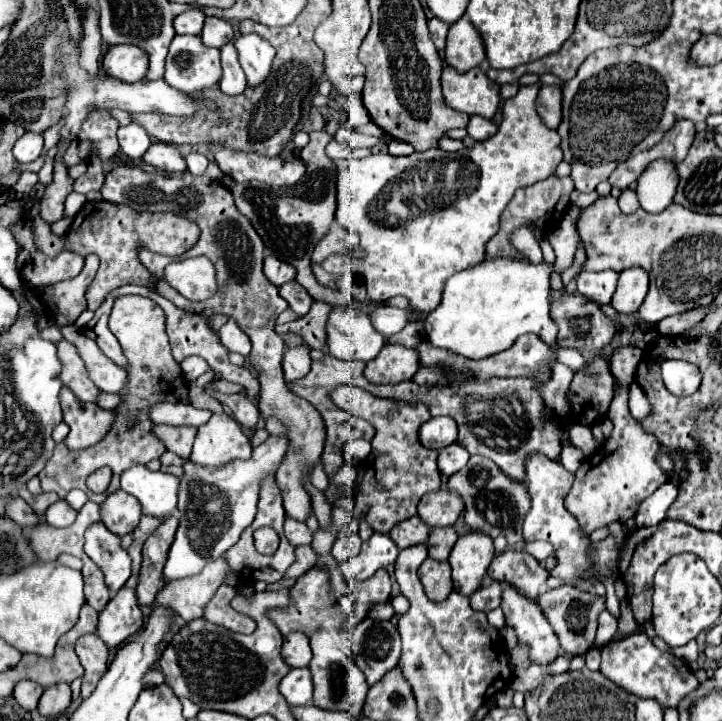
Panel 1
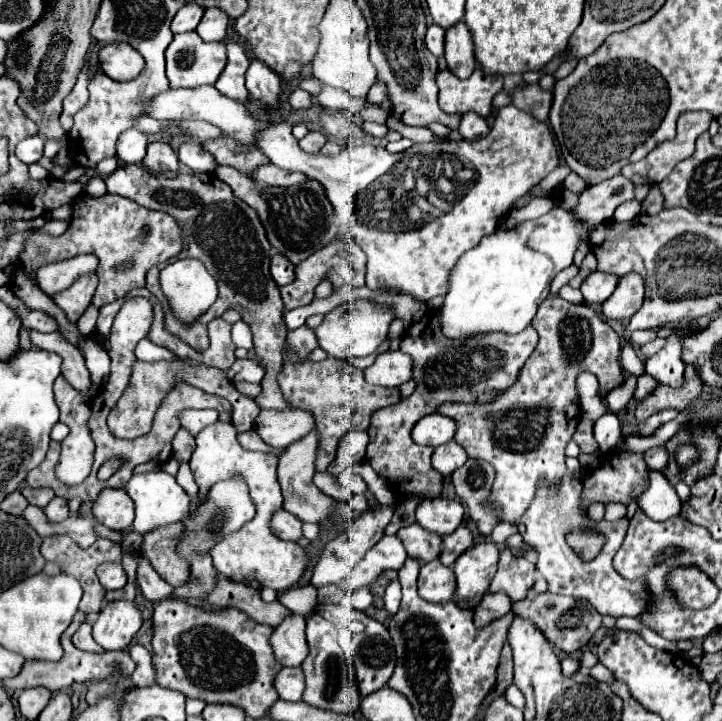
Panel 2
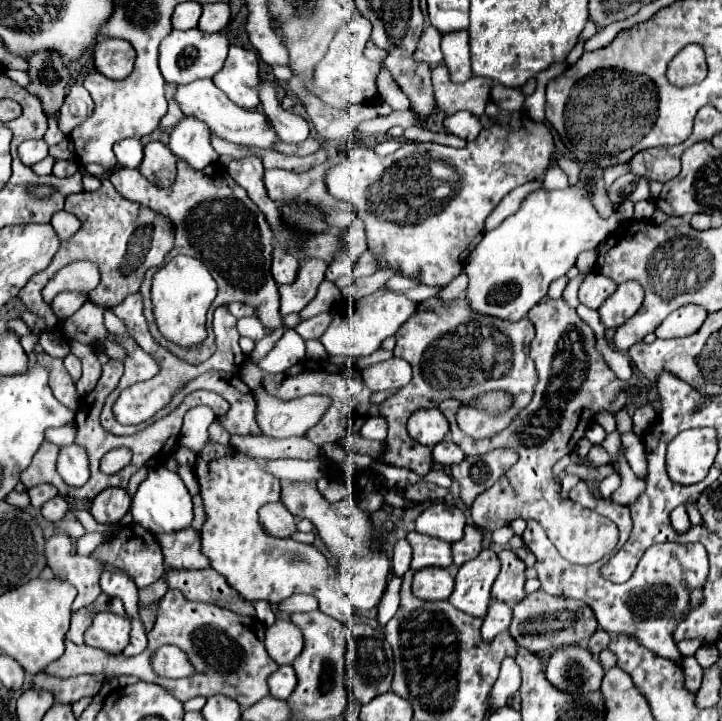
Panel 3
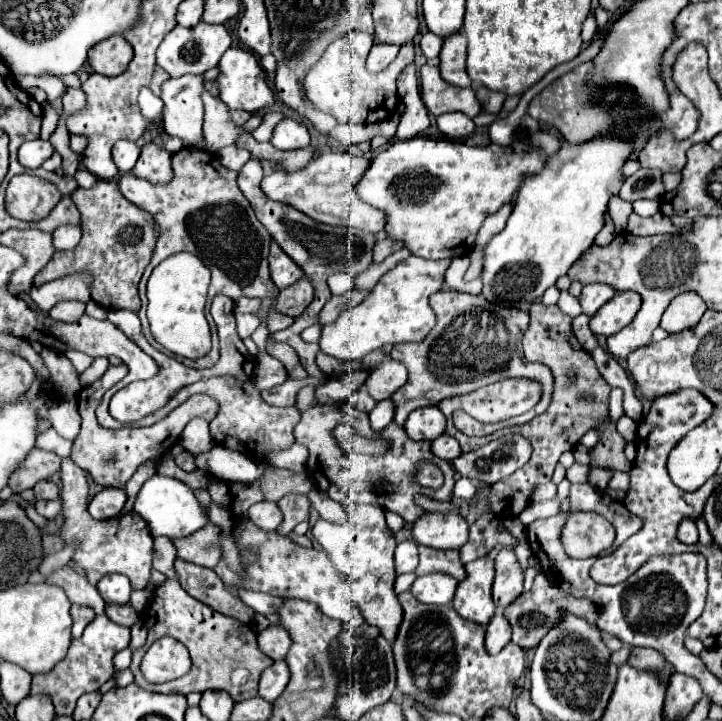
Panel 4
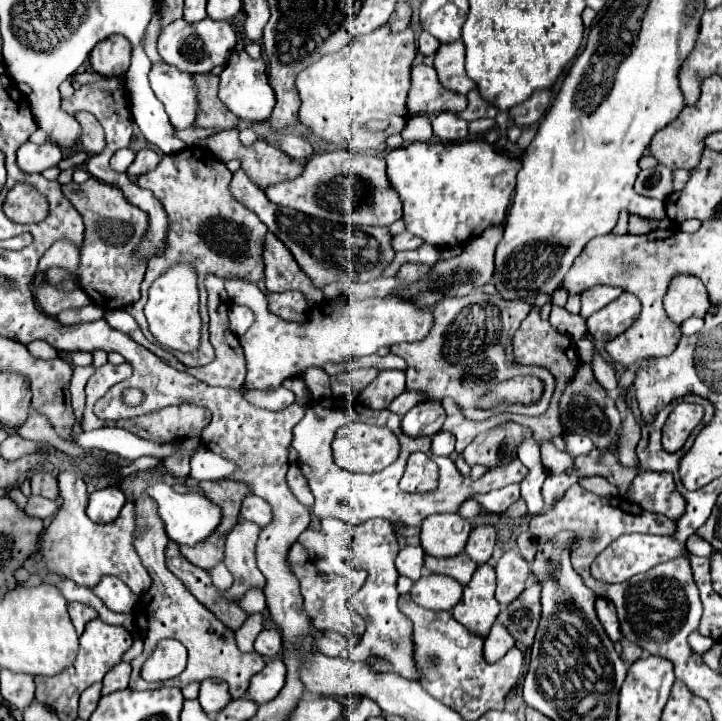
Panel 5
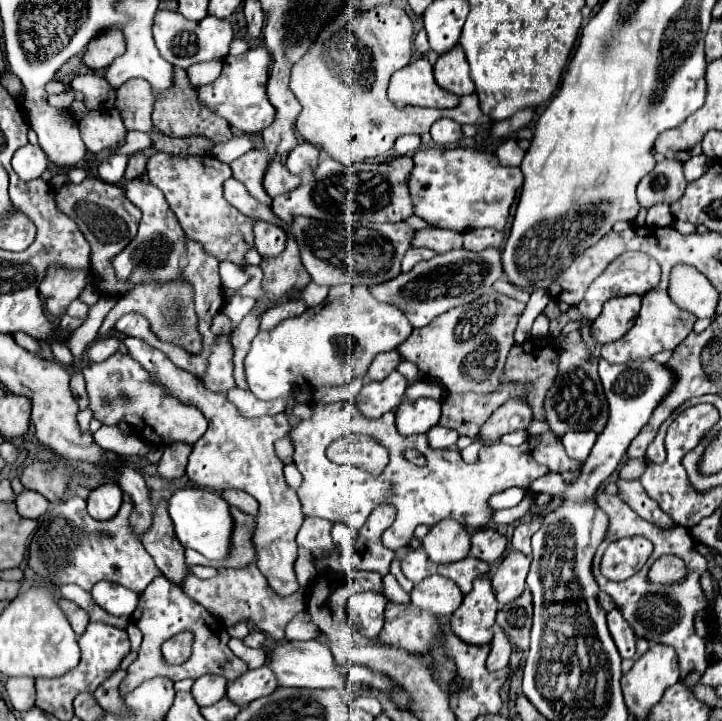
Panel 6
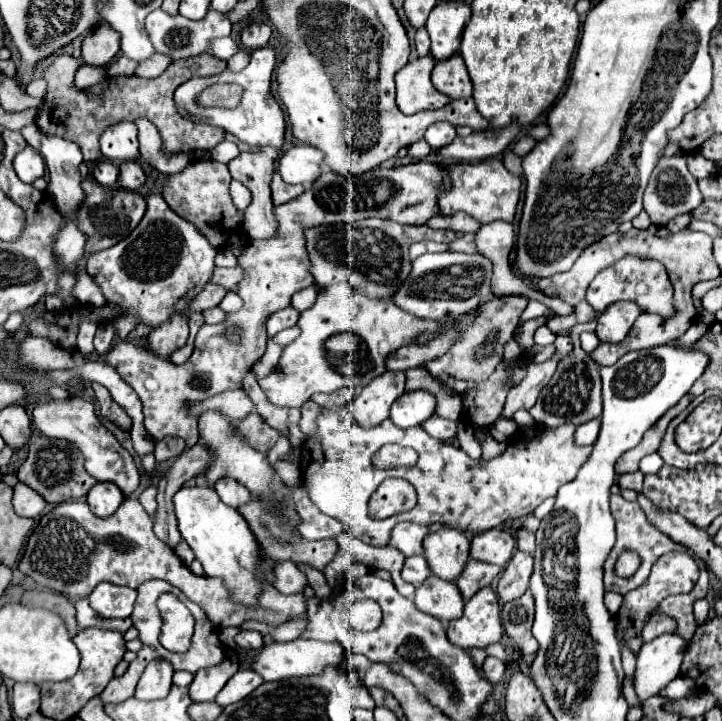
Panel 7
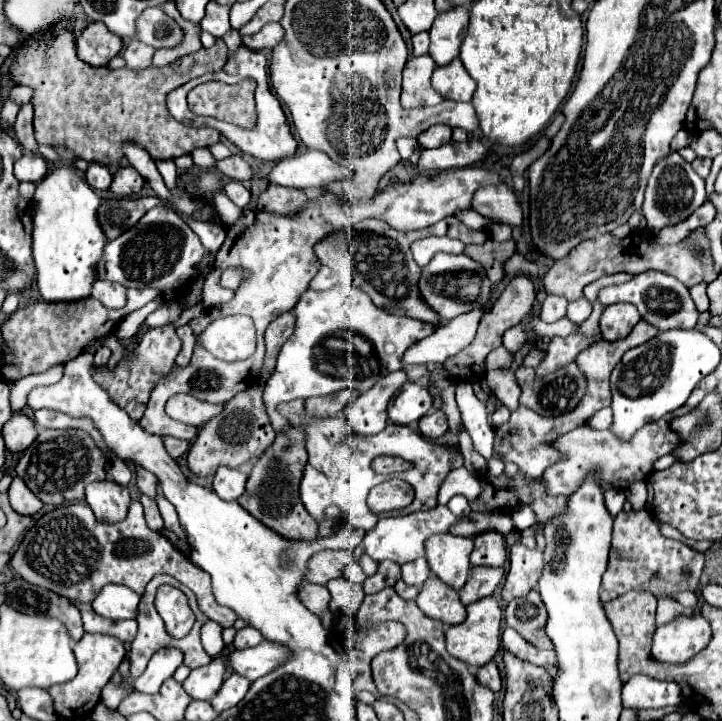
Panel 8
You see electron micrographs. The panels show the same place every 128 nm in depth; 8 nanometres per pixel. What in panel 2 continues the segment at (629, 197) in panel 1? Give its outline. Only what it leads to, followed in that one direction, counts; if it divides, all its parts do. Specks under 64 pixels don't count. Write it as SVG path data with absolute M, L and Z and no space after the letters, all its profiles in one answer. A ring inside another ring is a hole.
M632 200L632 202L620 204L620 206L616 208L616 212L614 212L612 218L616 218L618 222L626 222L626 220L632 220L636 214L640 214L640 202Z

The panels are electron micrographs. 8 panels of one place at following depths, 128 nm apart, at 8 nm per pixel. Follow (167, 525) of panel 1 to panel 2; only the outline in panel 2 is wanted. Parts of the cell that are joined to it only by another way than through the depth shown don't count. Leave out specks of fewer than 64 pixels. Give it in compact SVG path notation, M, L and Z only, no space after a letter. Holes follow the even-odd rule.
M174 522L172 526L160 526L144 534L142 544L142 556L148 558L148 562L160 574L160 578L174 588L182 586L190 576L188 562L184 562L176 554L180 536L182 536L182 522Z

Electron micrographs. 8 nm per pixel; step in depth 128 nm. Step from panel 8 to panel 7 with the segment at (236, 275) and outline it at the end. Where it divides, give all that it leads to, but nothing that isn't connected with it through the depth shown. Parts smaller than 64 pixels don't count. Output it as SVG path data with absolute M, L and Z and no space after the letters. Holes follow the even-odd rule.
M210 282L200 294L202 294L202 296L198 296L196 302L192 302L192 306L194 306L196 310L208 310L208 308L220 304L220 300L224 298L226 290L220 288L218 284L212 284L212 282ZM174 316L172 322L166 322L164 326L152 330L148 342L152 352L156 352L162 358L168 358L170 352L186 344L186 338L188 338L188 320Z

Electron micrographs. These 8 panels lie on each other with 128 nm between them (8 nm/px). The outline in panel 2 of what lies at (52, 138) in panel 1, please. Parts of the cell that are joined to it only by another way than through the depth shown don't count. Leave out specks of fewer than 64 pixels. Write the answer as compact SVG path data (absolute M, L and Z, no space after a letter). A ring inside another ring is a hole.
M86 58L86 64L82 72L78 74L78 82L72 88L72 92L64 98L64 112L60 116L62 128L68 132L72 128L72 118L74 114L88 102L88 82L90 82L90 60Z

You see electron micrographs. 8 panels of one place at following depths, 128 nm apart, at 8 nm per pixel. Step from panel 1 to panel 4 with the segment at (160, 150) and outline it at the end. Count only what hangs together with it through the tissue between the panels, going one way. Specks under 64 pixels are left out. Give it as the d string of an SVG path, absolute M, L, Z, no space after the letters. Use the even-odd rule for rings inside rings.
M146 144L132 172L152 184L168 184L172 180L172 154L160 144Z

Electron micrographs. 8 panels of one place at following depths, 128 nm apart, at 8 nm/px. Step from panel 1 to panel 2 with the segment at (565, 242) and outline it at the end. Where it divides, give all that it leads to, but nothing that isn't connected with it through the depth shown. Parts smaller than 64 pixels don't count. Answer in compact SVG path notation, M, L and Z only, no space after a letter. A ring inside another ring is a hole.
M616 174L596 186L586 188L580 194L572 214L576 214L576 220L584 226L604 224L612 218L616 206L634 198L632 190L632 182L628 182L622 174ZM572 264L572 266L568 266L566 270L562 270L560 274L556 274L556 278L552 280L552 294L558 294L558 290L564 286L564 284L568 284L568 280L574 276L578 272L578 266L576 264Z

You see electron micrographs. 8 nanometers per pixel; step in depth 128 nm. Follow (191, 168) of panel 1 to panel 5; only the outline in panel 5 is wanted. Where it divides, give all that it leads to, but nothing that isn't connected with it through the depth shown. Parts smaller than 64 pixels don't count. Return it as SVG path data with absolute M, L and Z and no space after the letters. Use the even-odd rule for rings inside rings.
M168 64L152 66L150 86L156 98L164 104L166 114L176 130L194 126L196 120L196 82L192 74L184 74Z

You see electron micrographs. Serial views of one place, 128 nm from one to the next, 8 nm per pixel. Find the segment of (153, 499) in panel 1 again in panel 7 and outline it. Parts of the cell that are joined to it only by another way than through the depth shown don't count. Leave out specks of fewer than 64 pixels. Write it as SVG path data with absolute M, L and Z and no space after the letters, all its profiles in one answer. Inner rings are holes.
M184 486L174 494L174 508L180 534L190 544L196 558L202 562L204 572L208 576L224 578L224 584L230 586L232 600L242 602L246 606L256 606L256 600L260 596L260 584L254 580L254 574L268 574L268 566L260 560L258 544L246 520L234 508L226 506L214 488Z

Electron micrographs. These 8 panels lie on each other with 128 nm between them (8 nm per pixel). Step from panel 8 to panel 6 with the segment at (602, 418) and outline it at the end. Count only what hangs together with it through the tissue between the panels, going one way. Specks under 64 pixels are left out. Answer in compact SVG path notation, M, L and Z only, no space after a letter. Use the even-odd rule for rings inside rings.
M568 432L562 436L562 444L566 448L566 454L570 458L576 458L578 462L584 462L596 442L594 432Z

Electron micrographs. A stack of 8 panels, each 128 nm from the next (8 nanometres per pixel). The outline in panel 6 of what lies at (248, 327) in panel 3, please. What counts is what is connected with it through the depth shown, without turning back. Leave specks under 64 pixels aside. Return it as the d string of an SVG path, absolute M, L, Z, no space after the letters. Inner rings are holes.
M234 294L234 296L230 296L230 298L224 302L222 312L224 312L224 314L232 320L232 324L236 326L236 324L240 324L242 318L254 308L254 304L256 304L254 298L246 298L246 296Z

